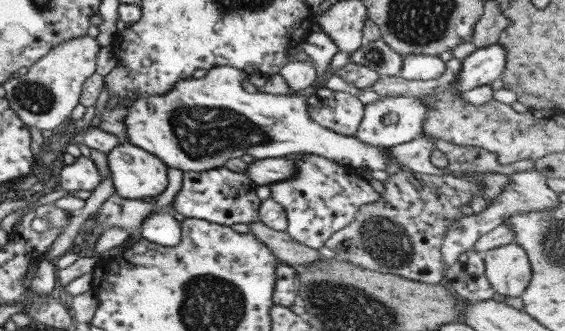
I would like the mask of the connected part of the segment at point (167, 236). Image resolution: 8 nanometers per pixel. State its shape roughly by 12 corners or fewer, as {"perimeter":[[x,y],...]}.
{"perimeter":[[170,211],[149,214],[140,230],[162,246],[181,241],[181,222]]}

